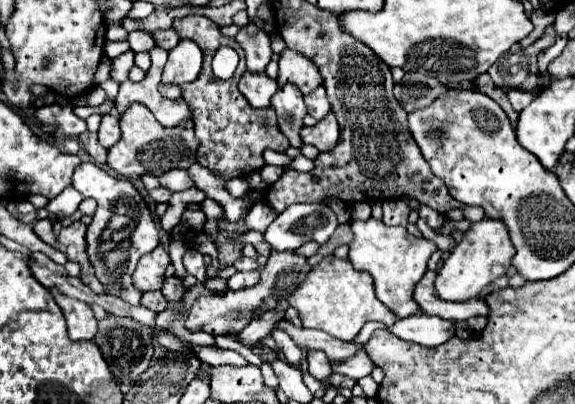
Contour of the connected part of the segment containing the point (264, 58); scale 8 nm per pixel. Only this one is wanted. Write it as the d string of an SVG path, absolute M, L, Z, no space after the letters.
M250 22L248 26L240 28L240 32L234 38L246 52L248 70L250 72L264 72L270 62L270 56L272 56L270 36L258 24Z

